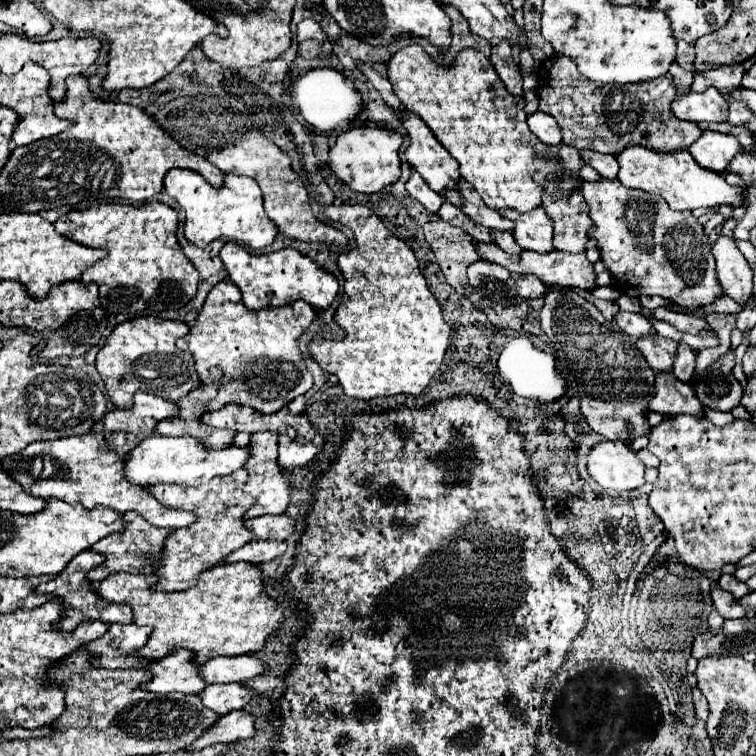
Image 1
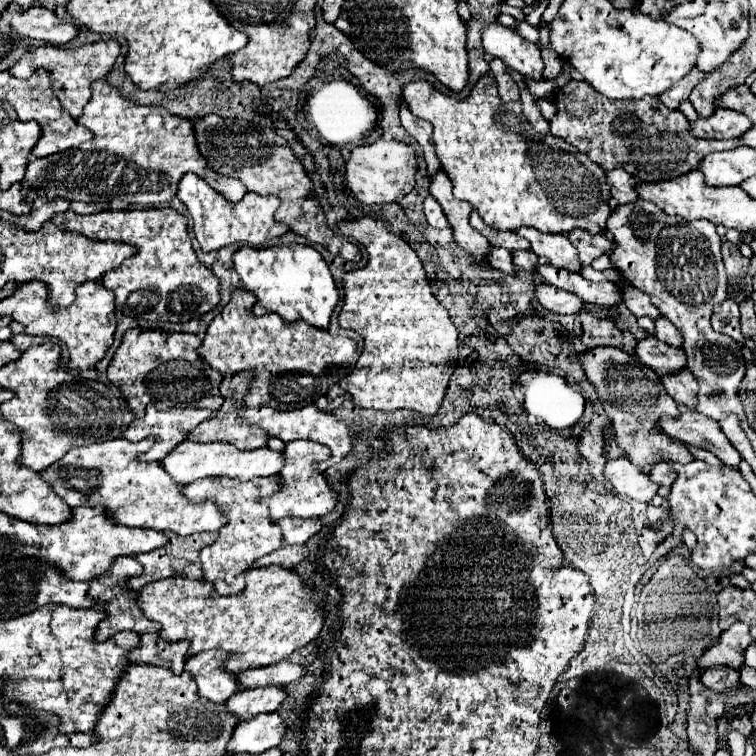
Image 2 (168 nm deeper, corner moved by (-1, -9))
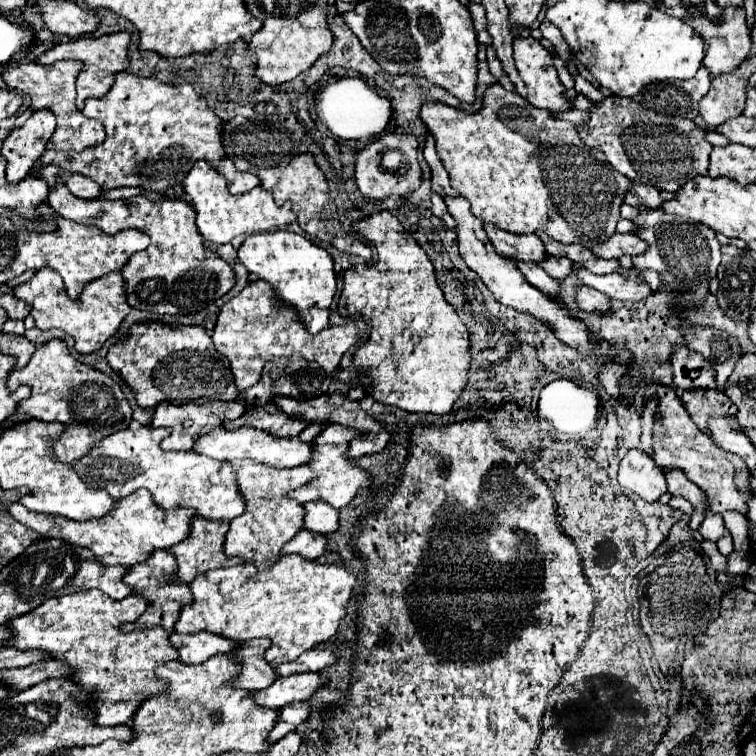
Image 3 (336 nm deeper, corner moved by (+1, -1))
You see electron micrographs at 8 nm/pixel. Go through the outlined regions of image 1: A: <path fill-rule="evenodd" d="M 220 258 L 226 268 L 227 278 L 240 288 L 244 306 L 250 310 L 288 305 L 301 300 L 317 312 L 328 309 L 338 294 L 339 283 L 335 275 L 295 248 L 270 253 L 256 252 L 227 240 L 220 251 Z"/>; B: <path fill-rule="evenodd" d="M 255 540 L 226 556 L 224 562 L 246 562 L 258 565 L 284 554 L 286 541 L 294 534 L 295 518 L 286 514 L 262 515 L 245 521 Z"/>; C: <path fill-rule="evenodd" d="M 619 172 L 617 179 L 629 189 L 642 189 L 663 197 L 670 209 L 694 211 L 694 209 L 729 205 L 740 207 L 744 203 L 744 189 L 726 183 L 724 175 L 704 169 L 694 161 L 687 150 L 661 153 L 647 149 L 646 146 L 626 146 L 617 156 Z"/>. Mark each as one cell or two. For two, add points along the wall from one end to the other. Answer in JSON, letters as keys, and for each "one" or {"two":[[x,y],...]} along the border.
{"A":"one","B":{"two":[[255,540],[272,539],[285,542]]},"C":"one"}

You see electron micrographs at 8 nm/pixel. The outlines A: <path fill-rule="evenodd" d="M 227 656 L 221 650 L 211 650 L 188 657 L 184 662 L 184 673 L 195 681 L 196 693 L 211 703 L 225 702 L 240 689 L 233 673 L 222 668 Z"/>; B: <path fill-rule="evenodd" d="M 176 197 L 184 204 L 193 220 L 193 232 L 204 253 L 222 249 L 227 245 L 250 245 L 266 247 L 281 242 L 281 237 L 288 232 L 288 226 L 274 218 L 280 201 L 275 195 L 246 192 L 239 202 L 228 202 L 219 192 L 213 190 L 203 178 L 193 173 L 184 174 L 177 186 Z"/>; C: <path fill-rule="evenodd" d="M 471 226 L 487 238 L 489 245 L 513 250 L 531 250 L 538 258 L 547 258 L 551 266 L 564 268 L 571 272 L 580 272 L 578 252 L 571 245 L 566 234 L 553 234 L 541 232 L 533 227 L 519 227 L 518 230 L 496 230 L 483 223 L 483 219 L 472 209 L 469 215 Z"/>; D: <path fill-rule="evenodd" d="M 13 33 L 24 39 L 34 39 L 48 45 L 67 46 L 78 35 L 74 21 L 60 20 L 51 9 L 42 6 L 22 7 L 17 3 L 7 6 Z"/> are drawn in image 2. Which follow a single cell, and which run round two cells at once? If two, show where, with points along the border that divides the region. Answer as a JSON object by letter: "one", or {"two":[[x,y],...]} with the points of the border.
{"A":"one","B":"one","C":{"two":[[513,231],[526,239],[530,249]]},"D":"one"}

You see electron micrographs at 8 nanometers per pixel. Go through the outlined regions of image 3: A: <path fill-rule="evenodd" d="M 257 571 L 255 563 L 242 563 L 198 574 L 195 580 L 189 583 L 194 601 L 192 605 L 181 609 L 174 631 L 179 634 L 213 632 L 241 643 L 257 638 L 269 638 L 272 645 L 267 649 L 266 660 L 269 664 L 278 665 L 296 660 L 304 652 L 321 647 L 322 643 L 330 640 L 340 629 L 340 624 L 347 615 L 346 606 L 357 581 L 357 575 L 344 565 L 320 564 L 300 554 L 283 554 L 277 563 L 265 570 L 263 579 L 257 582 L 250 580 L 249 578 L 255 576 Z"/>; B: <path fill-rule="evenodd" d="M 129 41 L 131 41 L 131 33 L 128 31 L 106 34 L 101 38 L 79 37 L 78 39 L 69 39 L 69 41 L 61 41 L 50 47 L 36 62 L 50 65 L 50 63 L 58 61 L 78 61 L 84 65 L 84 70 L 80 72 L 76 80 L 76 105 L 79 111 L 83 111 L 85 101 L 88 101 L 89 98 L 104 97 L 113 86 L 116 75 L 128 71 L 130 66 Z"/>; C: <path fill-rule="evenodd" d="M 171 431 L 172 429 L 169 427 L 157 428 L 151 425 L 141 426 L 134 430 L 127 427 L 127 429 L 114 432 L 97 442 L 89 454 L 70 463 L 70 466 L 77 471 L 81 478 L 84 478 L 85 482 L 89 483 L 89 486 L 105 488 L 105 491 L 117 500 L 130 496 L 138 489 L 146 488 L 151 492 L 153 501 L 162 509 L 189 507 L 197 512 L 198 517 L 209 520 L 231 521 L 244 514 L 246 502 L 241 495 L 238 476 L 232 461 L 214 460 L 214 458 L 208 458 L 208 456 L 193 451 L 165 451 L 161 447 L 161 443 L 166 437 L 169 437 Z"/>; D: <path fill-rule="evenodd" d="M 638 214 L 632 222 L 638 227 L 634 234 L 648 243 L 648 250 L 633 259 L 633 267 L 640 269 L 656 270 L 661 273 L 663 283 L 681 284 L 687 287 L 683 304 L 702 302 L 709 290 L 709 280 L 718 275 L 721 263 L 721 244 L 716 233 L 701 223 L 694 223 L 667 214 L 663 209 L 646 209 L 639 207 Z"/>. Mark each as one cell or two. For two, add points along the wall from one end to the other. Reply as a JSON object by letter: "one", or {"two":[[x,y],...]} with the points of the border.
{"A":"one","B":"one","C":"one","D":"one"}

